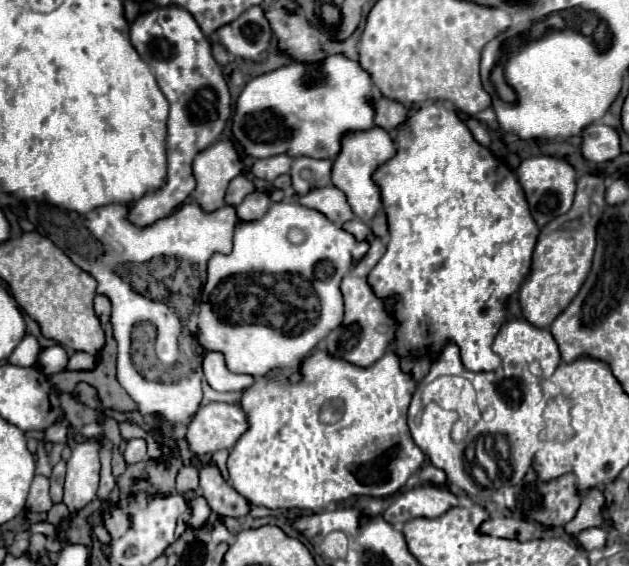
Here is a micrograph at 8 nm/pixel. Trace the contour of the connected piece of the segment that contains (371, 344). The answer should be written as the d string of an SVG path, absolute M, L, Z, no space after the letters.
M374 238L370 242L370 250L366 252L366 256L358 264L354 264L354 268L344 276L340 288L342 288L342 294L344 294L346 314L344 314L344 320L342 320L340 328L332 330L324 340L326 352L330 356L342 358L342 360L346 360L354 366L360 366L360 368L368 368L376 360L380 360L388 352L388 344L394 338L396 324L394 324L392 316L384 310L384 302L380 298L376 298L372 294L370 286L366 284L368 272L376 266L376 262L384 256L384 252L386 252L386 246L382 244L382 240Z

